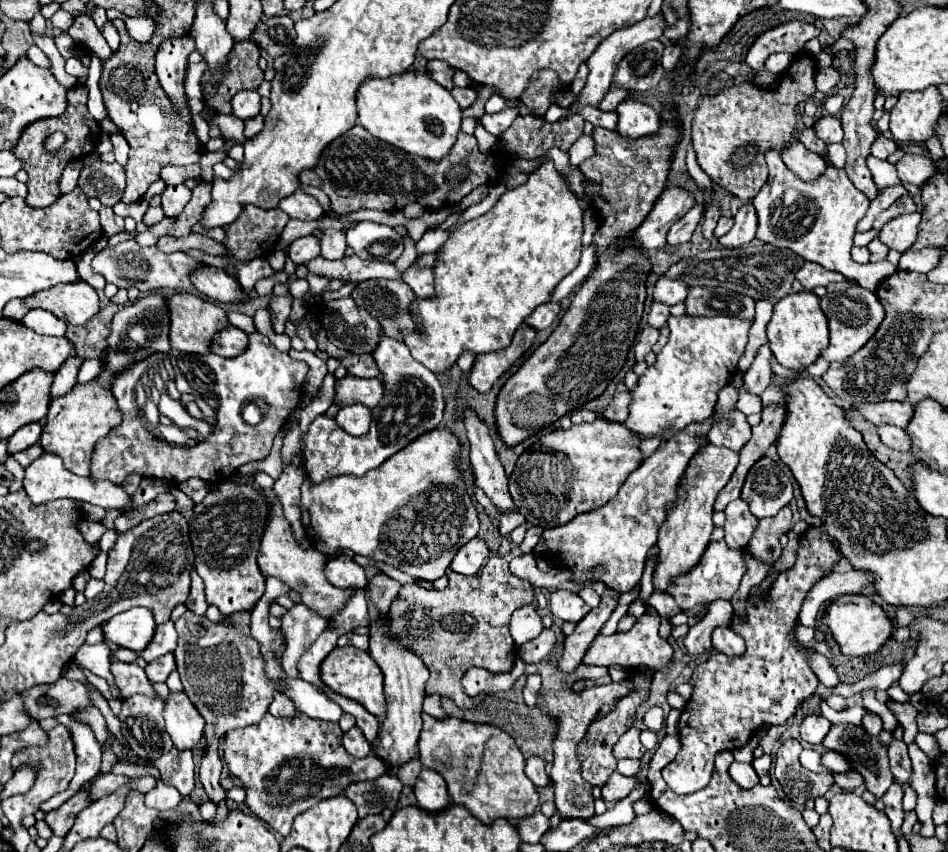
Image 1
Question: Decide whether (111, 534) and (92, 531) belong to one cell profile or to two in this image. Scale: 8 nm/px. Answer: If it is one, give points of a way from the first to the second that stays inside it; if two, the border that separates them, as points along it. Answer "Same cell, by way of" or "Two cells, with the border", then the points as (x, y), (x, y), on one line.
Two cells, with the border (96, 545), (98, 541), (102, 538), (104, 533), (106, 533), (107, 529)

